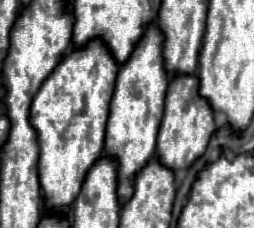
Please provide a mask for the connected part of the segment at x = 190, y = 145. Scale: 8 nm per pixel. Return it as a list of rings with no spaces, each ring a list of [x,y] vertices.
[[[176,74],[168,84],[164,118],[158,132],[158,156],[162,156],[162,160],[166,160],[166,164],[170,164],[170,168],[174,170],[186,168],[198,156],[202,156],[210,136],[216,130],[214,112],[208,100],[198,94],[198,88],[200,88],[200,80],[194,74]]]

